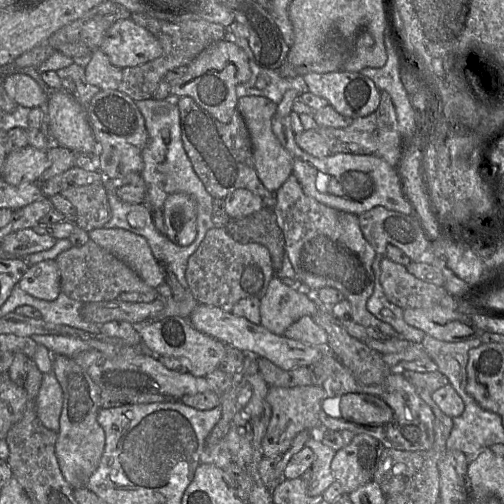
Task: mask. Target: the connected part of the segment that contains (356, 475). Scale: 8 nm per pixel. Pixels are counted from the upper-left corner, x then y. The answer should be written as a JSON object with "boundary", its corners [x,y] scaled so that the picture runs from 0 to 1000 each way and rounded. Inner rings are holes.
{"boundary":[[[704,861],[688,885],[665,897],[657,917],[657,937],[665,954],[683,972],[683,982],[692,982],[740,952],[760,891],[758,879],[748,871],[728,861]]]}

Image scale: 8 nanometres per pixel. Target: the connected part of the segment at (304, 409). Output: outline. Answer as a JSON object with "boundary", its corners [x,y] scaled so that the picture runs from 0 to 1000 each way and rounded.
{"boundary":[[[621,764],[581,770],[536,768],[528,792],[540,810],[540,825],[520,875],[520,899],[526,909],[560,905],[575,889],[585,867],[601,855],[627,853],[627,861],[631,863],[631,855],[637,851],[633,821],[639,810],[643,782],[641,768]]]}

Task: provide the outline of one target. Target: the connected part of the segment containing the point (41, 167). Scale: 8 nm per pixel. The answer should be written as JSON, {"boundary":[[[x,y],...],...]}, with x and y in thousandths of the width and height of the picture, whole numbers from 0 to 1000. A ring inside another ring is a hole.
{"boundary":[[[56,288],[14,308],[2,353],[22,367],[75,363],[95,333],[93,298]]]}

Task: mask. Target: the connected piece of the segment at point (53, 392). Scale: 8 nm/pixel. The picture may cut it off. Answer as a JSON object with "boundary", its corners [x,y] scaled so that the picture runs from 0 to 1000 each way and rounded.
{"boundary":[[[105,738],[87,740],[71,792],[75,827],[89,847],[117,855],[119,823],[125,804],[123,770]]]}

